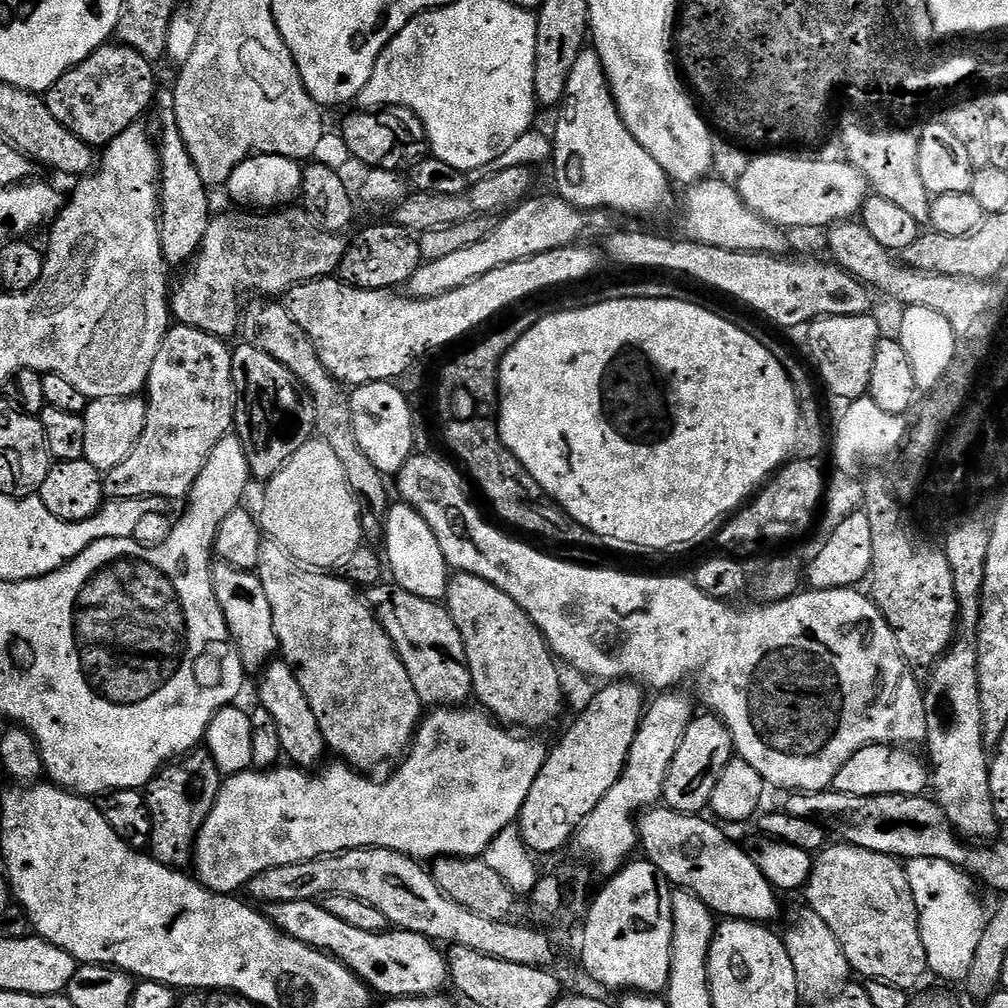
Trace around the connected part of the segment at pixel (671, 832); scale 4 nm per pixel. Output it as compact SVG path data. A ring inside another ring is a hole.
M667 806L647 809L638 820L639 847L642 852L644 848L643 855L669 884L702 898L717 917L772 922L768 920L780 912L781 897L776 889L766 882L762 870L750 862L747 851L741 845L739 848L719 823L704 818L700 814L676 812Z

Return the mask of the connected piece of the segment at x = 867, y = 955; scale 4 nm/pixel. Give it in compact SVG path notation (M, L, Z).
M836 842L833 848L825 847L815 857L812 873L806 885L807 892L807 907L811 908L814 914L818 914L818 918L822 918L826 926L830 926L834 938L838 938L857 977L860 975L864 976L865 981L881 980L890 986L912 990L923 976L929 975L926 946L922 944L920 933L918 906L914 902L914 894L910 894L910 882L905 865L895 856Z

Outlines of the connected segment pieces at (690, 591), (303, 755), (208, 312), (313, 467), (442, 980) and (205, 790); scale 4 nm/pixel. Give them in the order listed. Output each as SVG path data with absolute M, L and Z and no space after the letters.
M414 454L406 462L406 466L402 466L402 470L395 477L394 483L396 483L396 488L400 491L399 499L403 503L409 504L413 510L420 515L426 522L426 526L430 526L430 530L434 530L434 538L438 538L438 546L442 546L442 554L446 558L449 569L455 570L456 572L465 572L466 574L474 574L478 578L486 578L486 582L490 582L494 586L498 586L498 590L502 590L506 594L510 594L510 598L514 598L514 602L518 602L518 606L522 606L522 610L526 610L526 614L534 622L534 626L538 626L538 630L546 638L548 647L552 649L553 656L559 658L561 661L564 660L572 668L577 668L584 676L601 676L601 681L611 682L614 680L635 680L641 685L647 686L649 689L660 688L656 690L672 690L680 684L683 680L688 680L691 676L696 676L696 684L700 687L700 696L704 699L705 709L711 710L715 715L720 717L722 723L728 727L730 734L732 735L732 746L735 752L735 755L741 760L750 762L750 766L754 766L754 770L758 770L758 774L762 774L765 785L771 786L772 784L776 788L789 788L787 791L789 793L795 794L798 792L823 792L825 790L832 788L832 783L834 778L838 774L838 770L842 770L842 766L851 758L854 753L858 750L862 750L866 746L871 744L894 744L897 746L913 746L912 744L923 745L928 738L928 731L926 730L926 710L924 709L924 694L922 691L922 684L916 681L917 673L913 671L910 667L907 660L904 659L903 654L898 650L898 642L894 638L894 634L890 630L888 625L888 619L880 613L878 606L872 601L871 595L865 594L864 596L857 590L855 587L851 588L821 588L819 590L800 590L795 594L786 597L785 600L778 600L775 602L765 603L763 606L765 608L748 608L745 612L739 612L738 609L732 608L731 603L725 602L723 600L715 600L710 598L706 594L702 594L702 590L698 590L698 586L693 584L691 579L685 578L684 580L680 576L635 576L632 572L615 572L612 568L587 568L584 564L571 564L568 560L555 560L552 556L547 556L544 552L539 552L536 548L531 548L528 544L523 544L520 540L511 540L504 532L499 532L492 524L487 524L484 521L484 516L475 508L474 505L468 501L468 496L464 493L464 480L465 477L461 475L458 471L457 465L455 463L447 464L444 460L439 460L436 456L420 456L420 454Z
M277 658L264 669L260 680L259 707L270 710L274 723L278 726L278 738L282 741L282 753L288 756L293 765L305 770L316 770L325 763L326 745L322 738L322 730L318 726L318 718L314 718L314 710L310 710L310 701L302 686L298 686L298 678L294 678L294 670Z
M288 206L283 210L235 210L213 215L206 226L206 238L194 257L196 272L184 276L180 285L170 292L170 316L176 324L185 324L211 336L229 338L237 335L242 324L242 303L236 292L256 292L260 298L280 298L294 286L311 280L331 277L339 269L340 260L348 249L349 241L343 235L323 232L303 207Z
M307 440L265 488L264 505L258 511L261 529L300 564L313 570L332 570L362 547L364 521L356 495L346 482L342 462L324 440Z
M310 900L269 904L266 915L273 926L290 938L341 960L377 997L435 996L449 987L447 955L439 952L436 949L439 947L422 934L403 930L358 930L355 926L346 926L342 918L334 918L323 903Z
M207 750L185 752L160 769L146 786L146 799L152 819L152 859L167 868L184 870L193 863L196 836L202 830L220 793L222 774Z

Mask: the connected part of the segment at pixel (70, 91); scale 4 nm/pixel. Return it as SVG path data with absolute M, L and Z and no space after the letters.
M105 42L102 47L94 50L94 54L66 70L62 78L58 78L54 86L47 89L46 103L50 114L54 114L54 118L58 118L58 122L62 122L66 130L70 130L70 134L86 142L93 150L102 150L107 144L114 142L114 138L118 138L122 130L137 123L147 108L149 111L153 107L158 83L156 84L156 72L152 68L155 68L153 61L147 60L133 48L119 42Z

